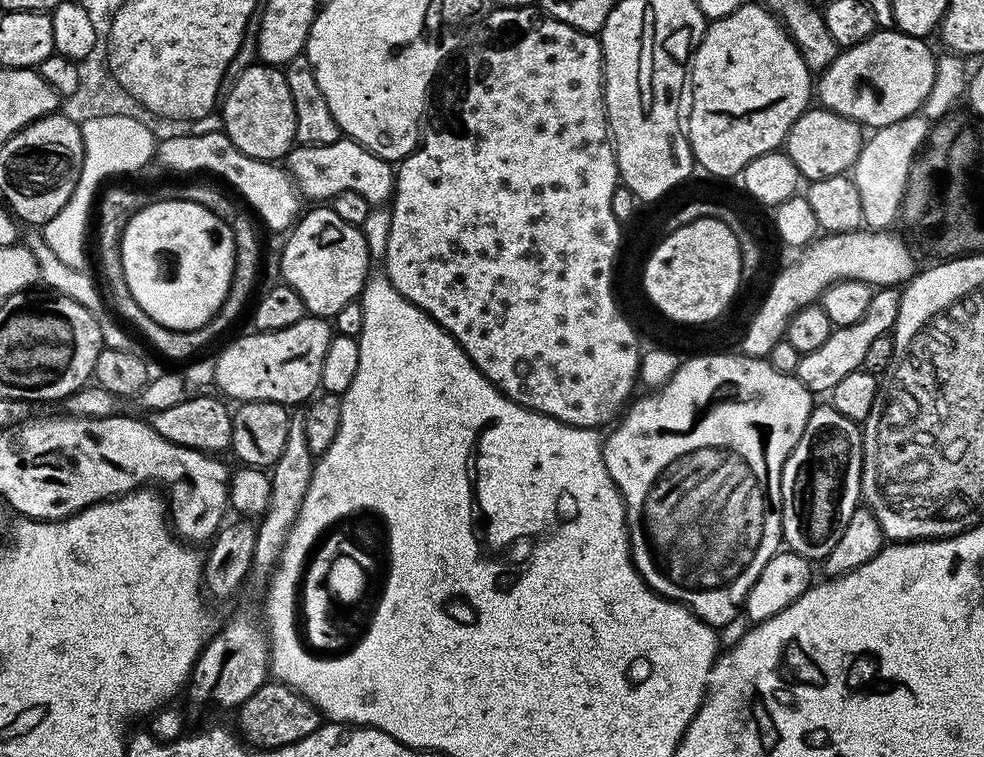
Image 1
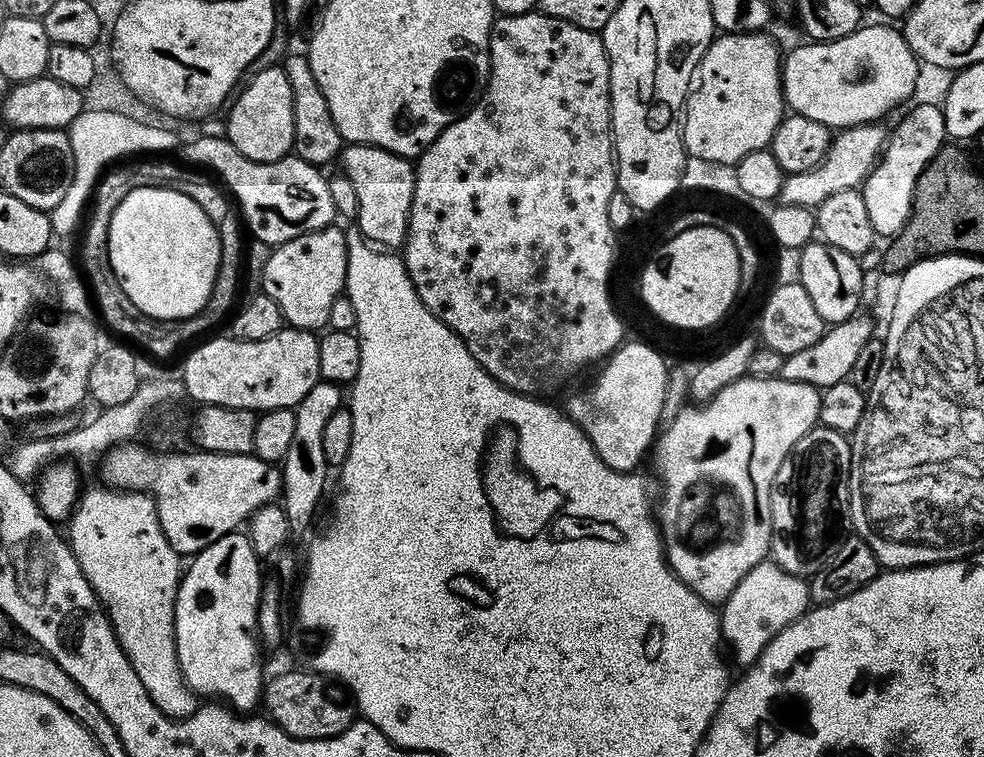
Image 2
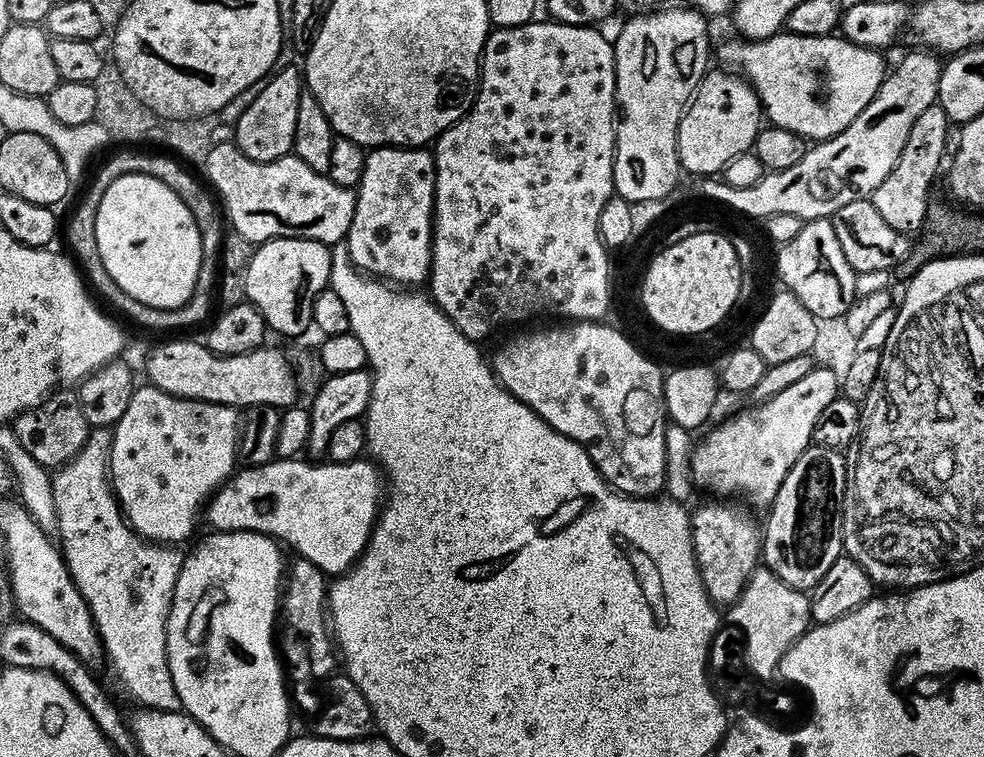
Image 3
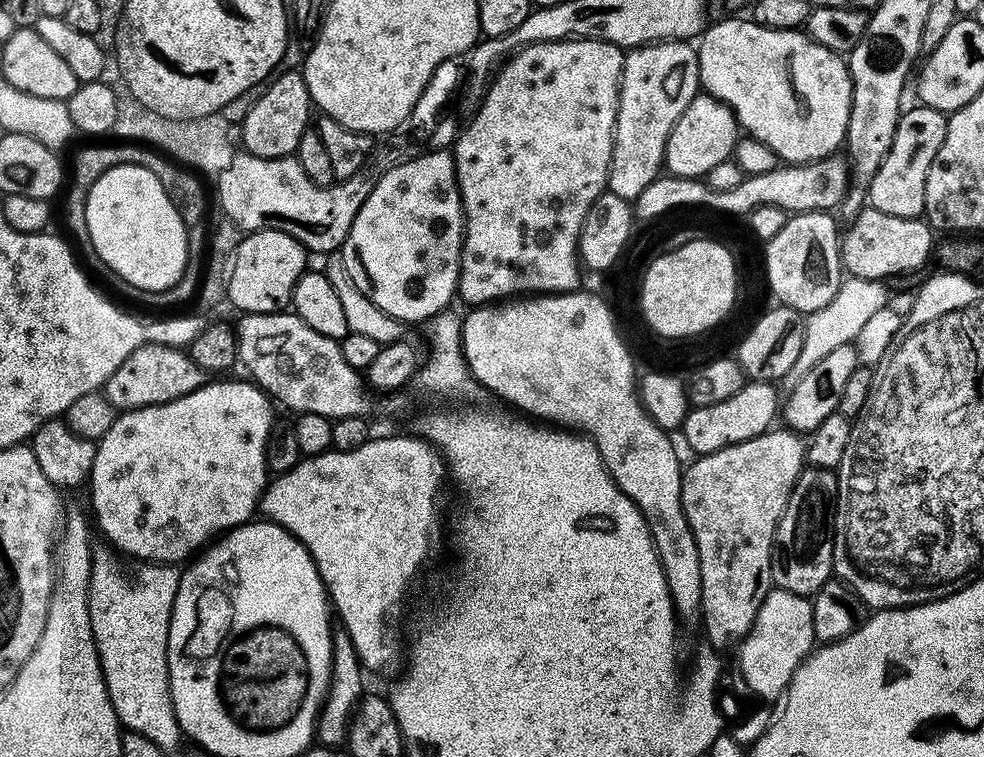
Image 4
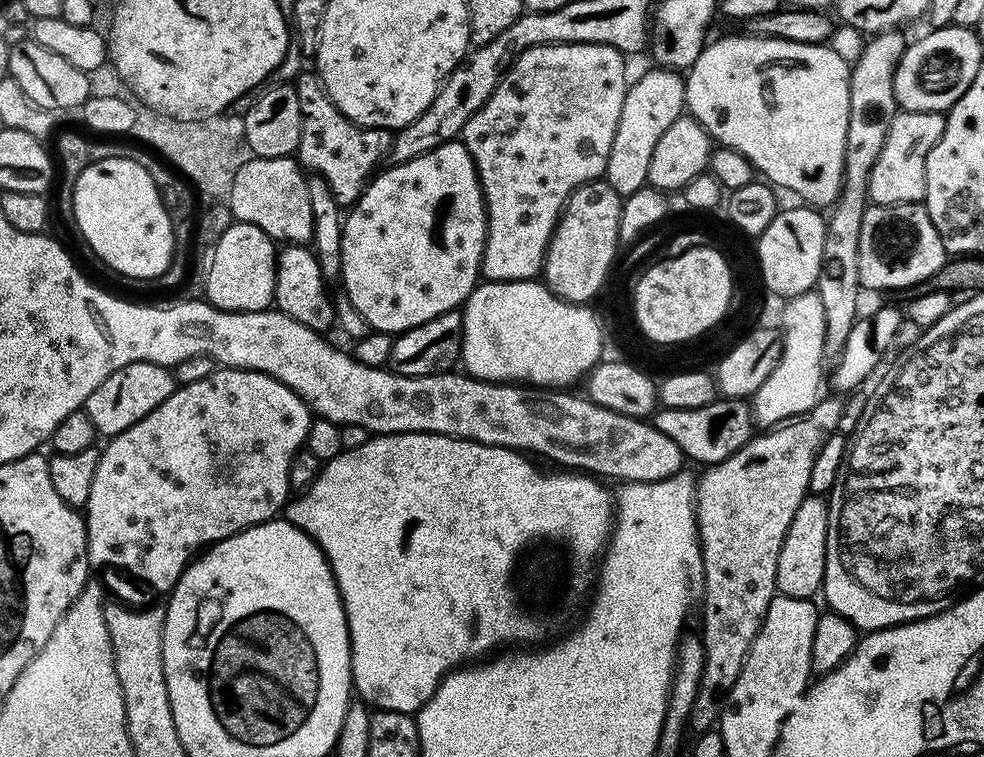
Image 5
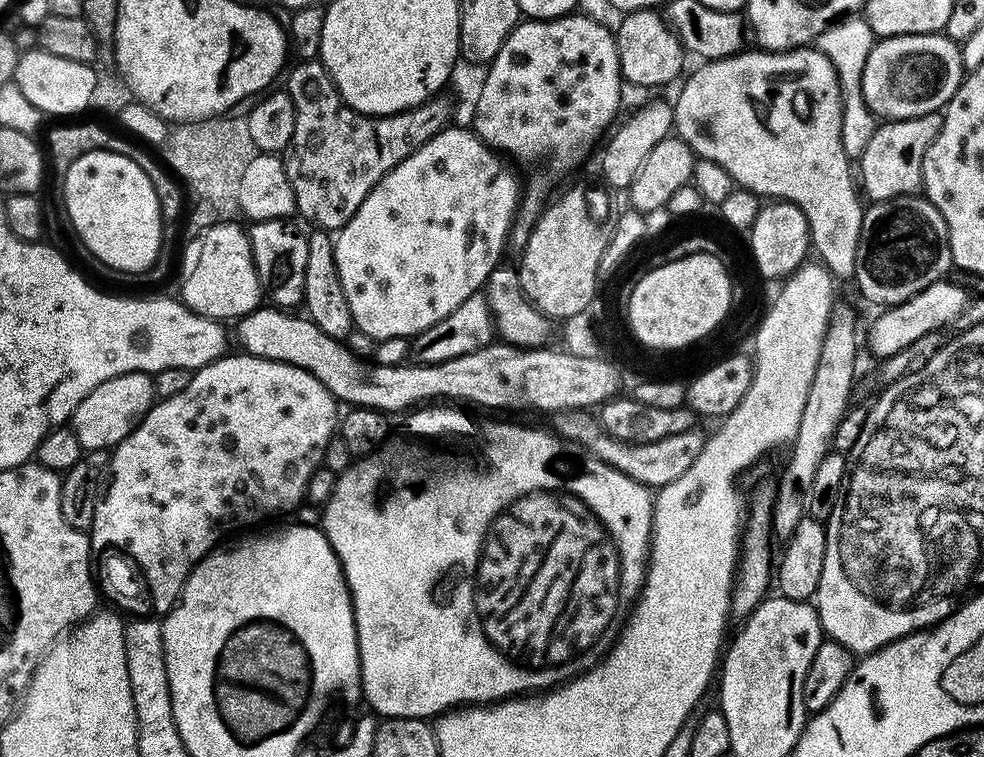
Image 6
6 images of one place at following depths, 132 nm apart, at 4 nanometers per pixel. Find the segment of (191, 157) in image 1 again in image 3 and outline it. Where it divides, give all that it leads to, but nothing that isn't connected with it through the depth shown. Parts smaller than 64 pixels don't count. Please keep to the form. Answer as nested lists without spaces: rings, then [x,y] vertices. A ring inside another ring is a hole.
[[[235,143],[213,144],[202,168],[208,171],[207,183],[222,201],[227,223],[253,245],[285,236],[331,246],[347,237],[356,209],[355,191],[338,186],[325,173],[310,170],[294,154],[263,164],[246,158]]]

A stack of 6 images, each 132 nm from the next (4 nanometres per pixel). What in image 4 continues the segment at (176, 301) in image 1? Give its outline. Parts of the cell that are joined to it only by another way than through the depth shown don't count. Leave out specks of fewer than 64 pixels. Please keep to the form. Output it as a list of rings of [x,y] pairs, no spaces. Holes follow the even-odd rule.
[[[119,164],[94,186],[90,186],[90,194],[84,199],[84,221],[88,227],[88,233],[92,239],[91,251],[100,255],[100,260],[125,284],[132,284],[141,288],[143,292],[165,292],[167,288],[173,288],[182,277],[184,268],[190,262],[188,256],[189,229],[184,227],[182,218],[174,206],[172,199],[166,194],[162,182],[150,170],[133,164]]]

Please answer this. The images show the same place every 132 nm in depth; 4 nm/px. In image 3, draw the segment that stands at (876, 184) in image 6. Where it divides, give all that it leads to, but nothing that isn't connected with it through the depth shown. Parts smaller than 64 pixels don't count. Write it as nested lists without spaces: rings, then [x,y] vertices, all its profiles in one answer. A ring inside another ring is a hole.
[[[933,106],[925,110],[914,122],[914,130],[910,130],[910,138],[906,138],[906,146],[902,150],[902,158],[890,170],[886,182],[878,186],[870,197],[872,205],[894,226],[894,230],[905,234],[919,233],[924,224],[924,215],[930,203],[928,191],[932,188],[932,179],[940,168],[940,159],[944,156],[944,143],[948,140],[950,121],[941,108]]]

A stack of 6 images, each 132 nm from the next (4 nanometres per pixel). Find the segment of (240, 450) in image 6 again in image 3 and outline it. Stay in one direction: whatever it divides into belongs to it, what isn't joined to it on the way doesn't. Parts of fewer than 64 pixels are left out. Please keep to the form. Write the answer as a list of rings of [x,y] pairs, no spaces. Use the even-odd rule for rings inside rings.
[[[151,386],[137,387],[130,398],[130,406],[126,406],[126,414],[122,414],[120,421],[111,429],[112,453],[108,459],[108,474],[112,481],[112,490],[116,494],[116,501],[120,503],[120,509],[124,512],[124,518],[139,536],[143,536],[145,540],[151,540],[157,544],[183,545],[183,540],[195,530],[196,519],[199,516],[201,519],[202,506],[207,505],[214,493],[225,484],[229,476],[233,475],[234,469],[237,467],[236,446],[240,443],[241,423],[241,413],[228,404],[211,404],[205,400],[188,400],[185,396],[171,396],[168,392]]]

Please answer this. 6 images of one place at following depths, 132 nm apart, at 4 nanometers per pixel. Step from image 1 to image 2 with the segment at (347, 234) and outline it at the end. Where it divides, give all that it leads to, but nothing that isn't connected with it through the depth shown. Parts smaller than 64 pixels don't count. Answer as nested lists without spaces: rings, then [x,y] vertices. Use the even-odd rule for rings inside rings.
[[[339,226],[302,234],[285,244],[275,245],[258,281],[259,291],[265,292],[278,304],[289,328],[316,332],[328,328],[330,306],[344,291],[346,282],[345,229]]]

